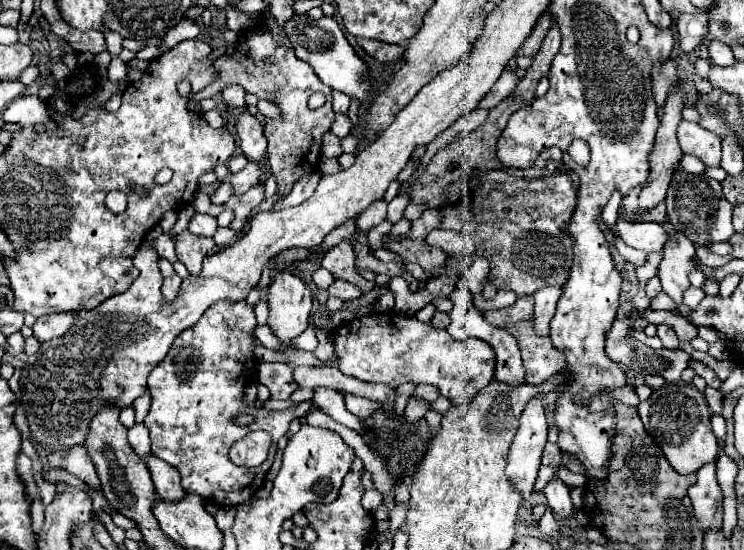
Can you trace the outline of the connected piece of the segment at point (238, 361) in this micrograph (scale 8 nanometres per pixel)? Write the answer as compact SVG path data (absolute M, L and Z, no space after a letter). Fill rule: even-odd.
M222 302L222 304L214 304L200 318L194 326L190 326L188 330L184 330L182 334L176 336L174 344L170 346L168 356L150 372L148 376L148 390L152 396L152 404L150 404L150 412L144 420L144 424L150 430L150 440L152 440L152 454L162 458L164 462L168 462L170 466L174 466L180 476L182 476L182 488L186 492L196 492L200 494L204 500L212 500L220 506L238 506L240 502L252 498L252 494L256 494L266 478L266 472L272 466L272 458L276 454L276 444L278 440L288 432L288 426L294 418L302 418L306 416L308 408L312 402L302 402L300 408L292 408L292 410L284 410L282 412L266 412L266 410L248 410L242 404L242 396L244 396L244 388L246 384L252 380L256 362L254 362L254 342L252 342L252 332L256 328L256 314L250 306L243 306L243 302L230 304L230 302ZM240 414L252 414L254 422L250 424L250 428L242 428L240 424L236 424L236 416ZM264 414L270 414L270 422L264 422ZM252 430L268 430L268 434L272 436L272 448L268 458L264 460L264 464L260 464L258 468L244 468L244 466L236 466L228 460L228 450L234 442L242 440L248 432Z

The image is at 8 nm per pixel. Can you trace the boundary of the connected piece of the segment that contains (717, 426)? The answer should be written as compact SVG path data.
M720 414L712 416L712 430L714 430L714 436L718 438L718 444L720 444L720 450L722 450L724 438L726 438L726 420Z

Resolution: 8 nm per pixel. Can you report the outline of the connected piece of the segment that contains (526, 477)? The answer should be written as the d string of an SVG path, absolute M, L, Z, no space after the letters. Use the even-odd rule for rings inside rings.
M540 396L530 398L526 404L520 426L514 436L514 442L510 446L508 454L508 466L506 472L516 484L516 488L522 492L522 498L528 500L534 488L534 480L538 478L540 468L540 456L546 444L548 436L548 422L546 422L546 410Z

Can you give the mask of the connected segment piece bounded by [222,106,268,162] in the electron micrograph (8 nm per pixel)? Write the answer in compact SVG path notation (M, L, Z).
M224 106L222 114L226 116L232 116L236 120L234 128L236 128L236 134L240 138L240 148L244 152L244 156L248 160L254 160L254 162L262 162L264 154L266 154L266 136L264 136L264 126L262 122L256 120L256 116L252 116L246 106L240 106L240 108L230 108L230 106Z

